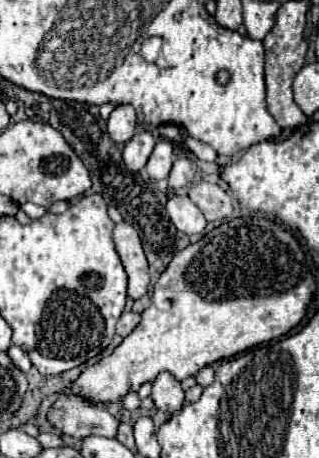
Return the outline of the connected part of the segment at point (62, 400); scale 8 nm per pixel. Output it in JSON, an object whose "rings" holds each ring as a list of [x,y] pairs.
{"rings":[[[67,392],[57,394],[57,400],[49,406],[45,418],[53,428],[69,438],[115,438],[119,426],[119,420],[111,416],[105,406],[97,406],[81,394]]]}

